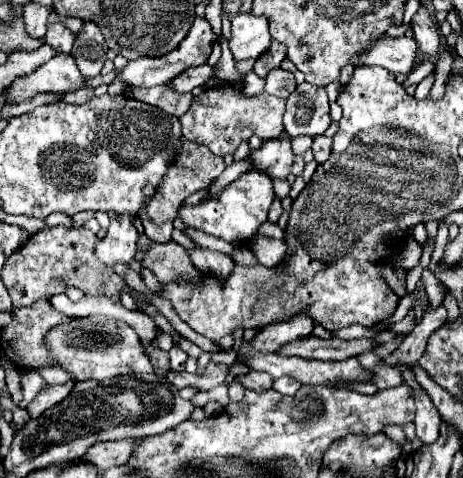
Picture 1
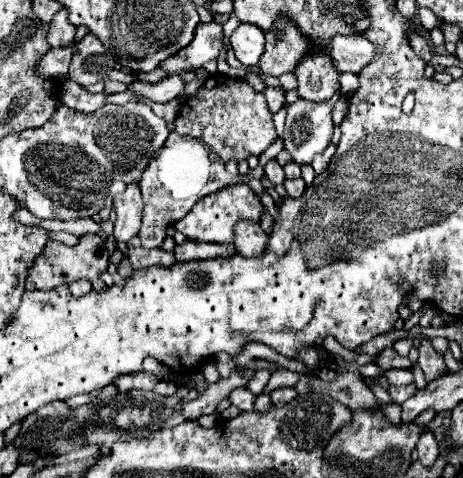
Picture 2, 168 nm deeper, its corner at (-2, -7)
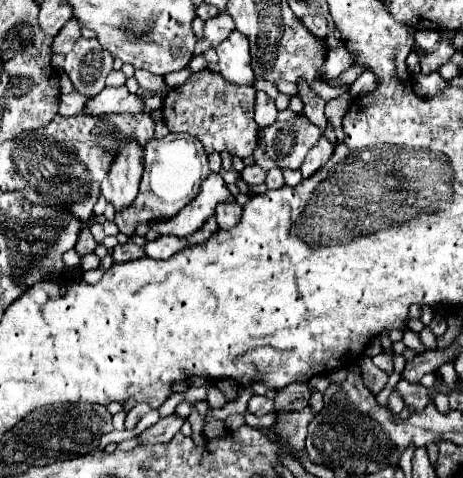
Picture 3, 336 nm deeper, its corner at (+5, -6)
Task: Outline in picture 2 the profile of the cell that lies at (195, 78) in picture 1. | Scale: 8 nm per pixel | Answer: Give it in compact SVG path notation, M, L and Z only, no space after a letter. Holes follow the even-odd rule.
M178 75L166 79L166 81L160 81L160 83L142 83L142 81L134 81L128 85L128 91L144 97L144 99L150 99L154 103L168 103L170 99L178 97L178 93L184 89L184 83Z

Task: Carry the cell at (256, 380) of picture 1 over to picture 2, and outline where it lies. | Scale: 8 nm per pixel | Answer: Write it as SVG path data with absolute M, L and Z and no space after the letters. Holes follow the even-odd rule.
M238 387L236 391L230 391L228 399L230 399L230 403L236 405L240 411L252 411L252 409L254 409L256 395L254 395L252 391L248 391L246 387Z

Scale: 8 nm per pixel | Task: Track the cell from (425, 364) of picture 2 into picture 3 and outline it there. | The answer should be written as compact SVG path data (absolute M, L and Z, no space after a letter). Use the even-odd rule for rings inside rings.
M405 330L403 342L405 342L405 346L407 346L409 350L413 350L413 352L417 352L417 354L425 352L425 346L421 344L421 340L419 340L419 334L415 334L415 332L411 332L411 330Z

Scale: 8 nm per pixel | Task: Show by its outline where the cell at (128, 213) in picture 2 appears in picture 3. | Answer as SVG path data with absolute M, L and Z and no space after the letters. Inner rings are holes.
M131 142L127 148L117 152L117 158L101 182L101 194L117 212L125 210L139 192L139 182L143 174L143 148Z

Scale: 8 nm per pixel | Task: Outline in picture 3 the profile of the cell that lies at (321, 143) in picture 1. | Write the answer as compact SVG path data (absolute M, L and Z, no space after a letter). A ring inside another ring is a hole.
M323 136L323 138L309 150L309 154L307 154L307 158L305 158L303 166L301 166L303 178L309 178L313 172L317 172L319 168L323 168L323 166L327 164L327 160L331 158L333 150L335 150L335 146Z

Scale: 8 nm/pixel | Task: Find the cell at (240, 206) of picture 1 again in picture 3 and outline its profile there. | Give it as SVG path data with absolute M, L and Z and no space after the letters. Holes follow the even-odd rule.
M211 174L201 184L201 192L197 194L197 198L193 198L193 202L189 202L189 206L181 210L181 214L177 214L171 220L153 222L149 224L149 228L159 234L173 234L179 238L187 238L189 234L201 230L201 226L207 222L209 216L215 216L217 204L229 200L235 202L235 196L229 192L221 174Z

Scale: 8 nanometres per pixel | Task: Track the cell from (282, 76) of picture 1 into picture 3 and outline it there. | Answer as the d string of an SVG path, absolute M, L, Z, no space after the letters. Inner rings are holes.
M257 92L257 100L255 100L255 122L263 128L263 126L273 124L275 116L277 116L275 102L265 92Z

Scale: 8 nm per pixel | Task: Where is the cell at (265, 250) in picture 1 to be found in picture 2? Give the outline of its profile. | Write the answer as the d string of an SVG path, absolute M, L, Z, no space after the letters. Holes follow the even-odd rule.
M238 221L234 225L234 247L240 255L252 257L258 255L268 243L268 235L254 221Z

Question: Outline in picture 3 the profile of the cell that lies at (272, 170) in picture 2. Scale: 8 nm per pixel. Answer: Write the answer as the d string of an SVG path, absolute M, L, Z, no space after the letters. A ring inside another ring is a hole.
M253 164L253 166L247 166L247 168L241 172L241 178L243 178L247 184L257 186L257 184L263 184L263 182L265 182L265 174L267 174L267 172L265 172L261 166Z

